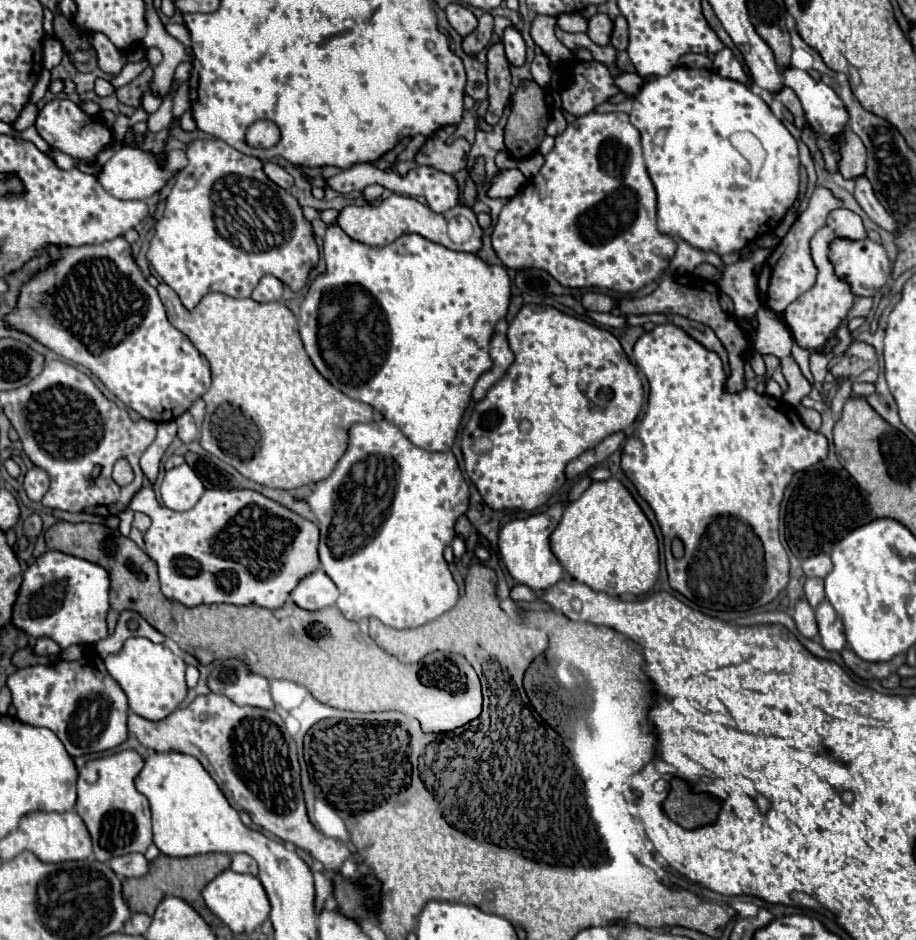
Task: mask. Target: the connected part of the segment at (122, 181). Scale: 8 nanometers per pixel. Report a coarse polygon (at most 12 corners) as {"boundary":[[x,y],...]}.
{"boundary":[[122,145],[98,181],[118,199],[148,199],[188,163],[184,151]]}

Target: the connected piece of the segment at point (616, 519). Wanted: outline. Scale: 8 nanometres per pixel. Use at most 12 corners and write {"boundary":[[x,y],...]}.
{"boundary":[[594,481],[550,535],[566,573],[644,595],[660,571],[648,517]]}

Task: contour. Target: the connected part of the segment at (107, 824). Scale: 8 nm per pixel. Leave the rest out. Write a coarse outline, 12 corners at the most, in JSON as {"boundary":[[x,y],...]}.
{"boundary":[[136,751],[80,769],[76,813],[98,861],[144,853],[148,799]]}

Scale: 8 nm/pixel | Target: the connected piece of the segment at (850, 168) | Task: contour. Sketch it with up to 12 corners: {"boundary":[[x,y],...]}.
{"boundary":[[852,131],[842,137],[840,173],[866,173],[866,147]]}

